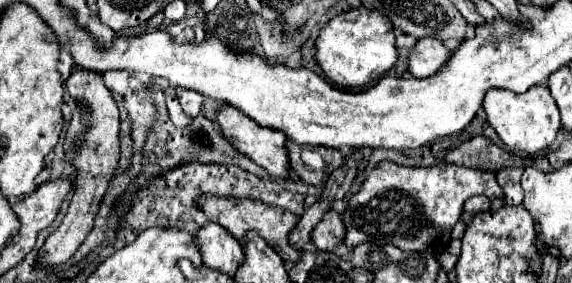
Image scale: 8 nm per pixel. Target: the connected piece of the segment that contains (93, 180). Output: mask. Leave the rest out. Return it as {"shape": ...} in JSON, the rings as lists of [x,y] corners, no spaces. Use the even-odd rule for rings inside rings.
{"shape":[[[76,69],[68,81],[66,81],[66,91],[68,91],[68,107],[72,109],[72,119],[68,123],[66,139],[64,139],[64,157],[66,161],[76,169],[76,179],[74,179],[74,195],[70,199],[68,213],[60,227],[46,239],[44,251],[40,251],[40,263],[46,267],[60,265],[68,261],[74,251],[82,245],[86,235],[90,233],[94,225],[94,217],[98,213],[100,201],[104,191],[108,189],[110,179],[116,173],[118,157],[120,157],[120,141],[118,141],[118,107],[116,101],[112,99],[108,87],[102,81],[102,75],[94,71],[84,71]]]}

